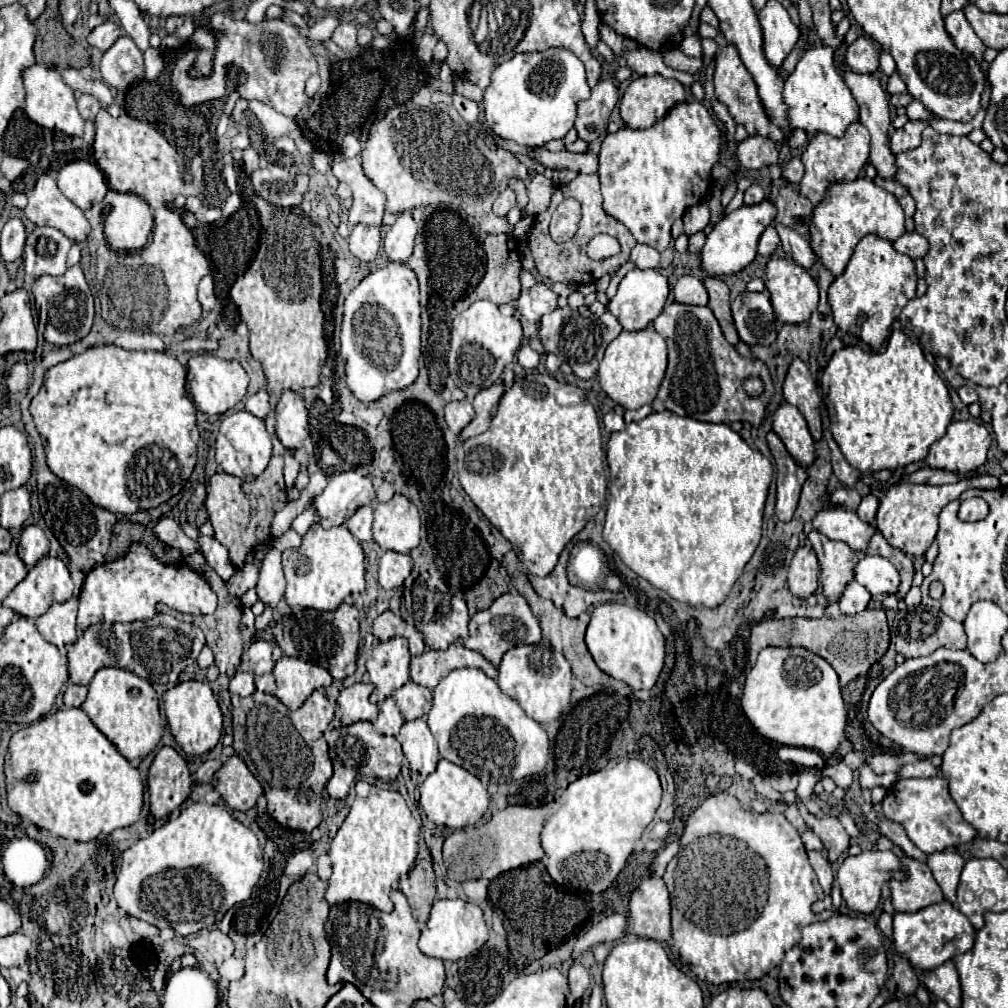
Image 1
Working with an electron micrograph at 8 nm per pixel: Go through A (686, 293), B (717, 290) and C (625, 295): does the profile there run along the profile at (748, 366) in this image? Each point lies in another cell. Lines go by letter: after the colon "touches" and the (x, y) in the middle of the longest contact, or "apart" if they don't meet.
A: touches (690, 304)
B: touches (719, 325)
C: touches (658, 314)

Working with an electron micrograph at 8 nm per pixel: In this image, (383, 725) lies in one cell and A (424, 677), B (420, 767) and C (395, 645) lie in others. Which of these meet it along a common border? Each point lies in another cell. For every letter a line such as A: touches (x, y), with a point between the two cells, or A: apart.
A: apart
B: touches (399, 729)
C: touches (383, 699)

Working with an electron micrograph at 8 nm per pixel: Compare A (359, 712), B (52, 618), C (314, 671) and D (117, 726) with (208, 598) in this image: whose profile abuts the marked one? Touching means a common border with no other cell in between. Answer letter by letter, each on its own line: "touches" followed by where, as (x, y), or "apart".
A: apart
B: touches (77, 613)
C: apart
D: apart

